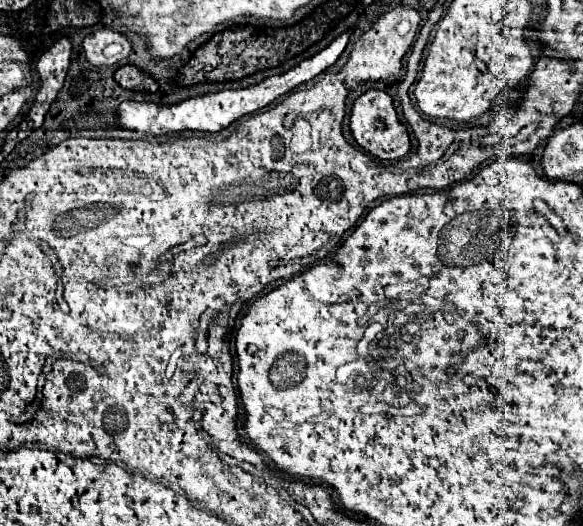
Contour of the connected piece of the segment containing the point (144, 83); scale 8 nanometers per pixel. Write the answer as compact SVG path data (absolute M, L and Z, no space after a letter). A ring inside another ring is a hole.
M135 65L119 67L113 77L123 89L129 91L157 91L157 81L147 73L141 73Z

